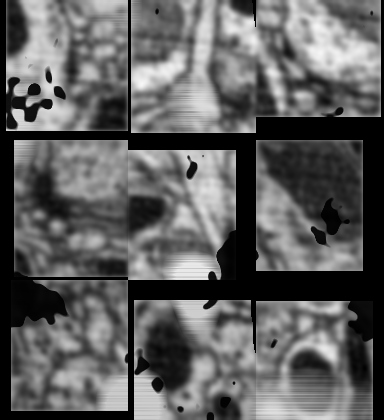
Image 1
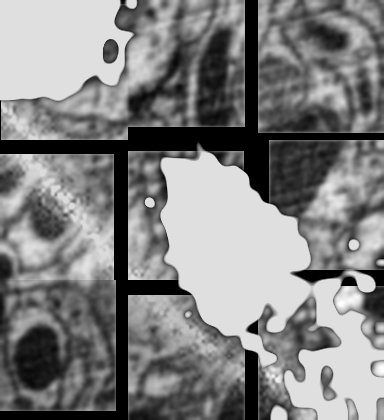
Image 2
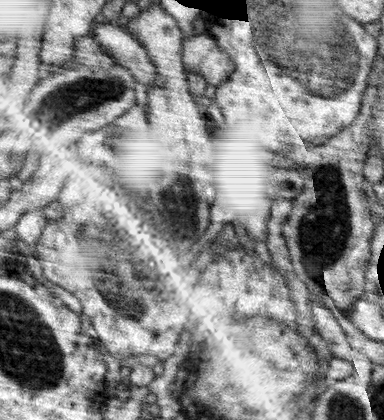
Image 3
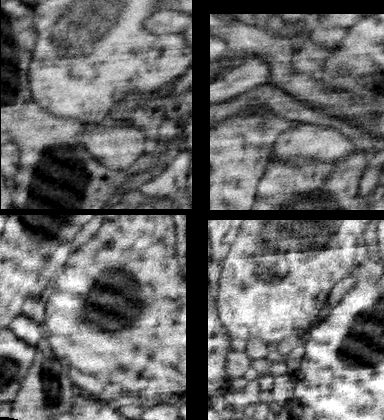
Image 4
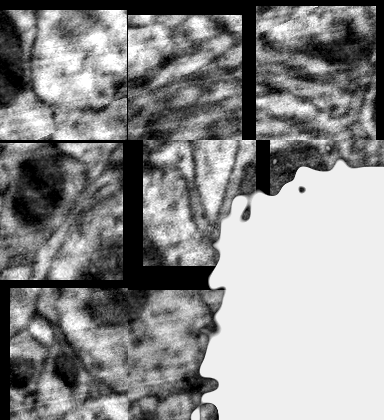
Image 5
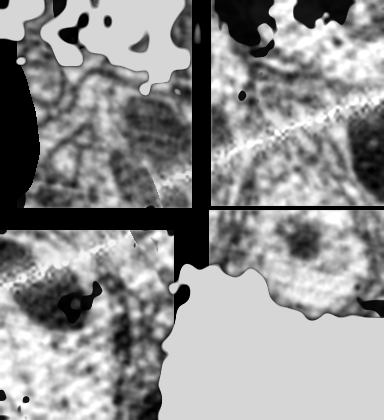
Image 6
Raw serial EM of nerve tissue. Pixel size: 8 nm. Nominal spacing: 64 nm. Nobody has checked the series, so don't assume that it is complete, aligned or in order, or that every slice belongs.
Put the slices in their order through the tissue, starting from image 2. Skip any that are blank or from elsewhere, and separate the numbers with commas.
2, 1, 3, 6, 4, 5

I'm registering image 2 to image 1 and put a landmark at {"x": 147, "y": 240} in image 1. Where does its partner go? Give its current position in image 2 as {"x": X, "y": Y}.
{"x": 309, "y": 64}

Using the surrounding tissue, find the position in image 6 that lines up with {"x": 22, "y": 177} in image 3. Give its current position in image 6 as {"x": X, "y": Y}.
{"x": 58, "y": 106}

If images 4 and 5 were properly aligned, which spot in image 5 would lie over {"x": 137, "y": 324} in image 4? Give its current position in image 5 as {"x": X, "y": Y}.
{"x": 140, "y": 314}

